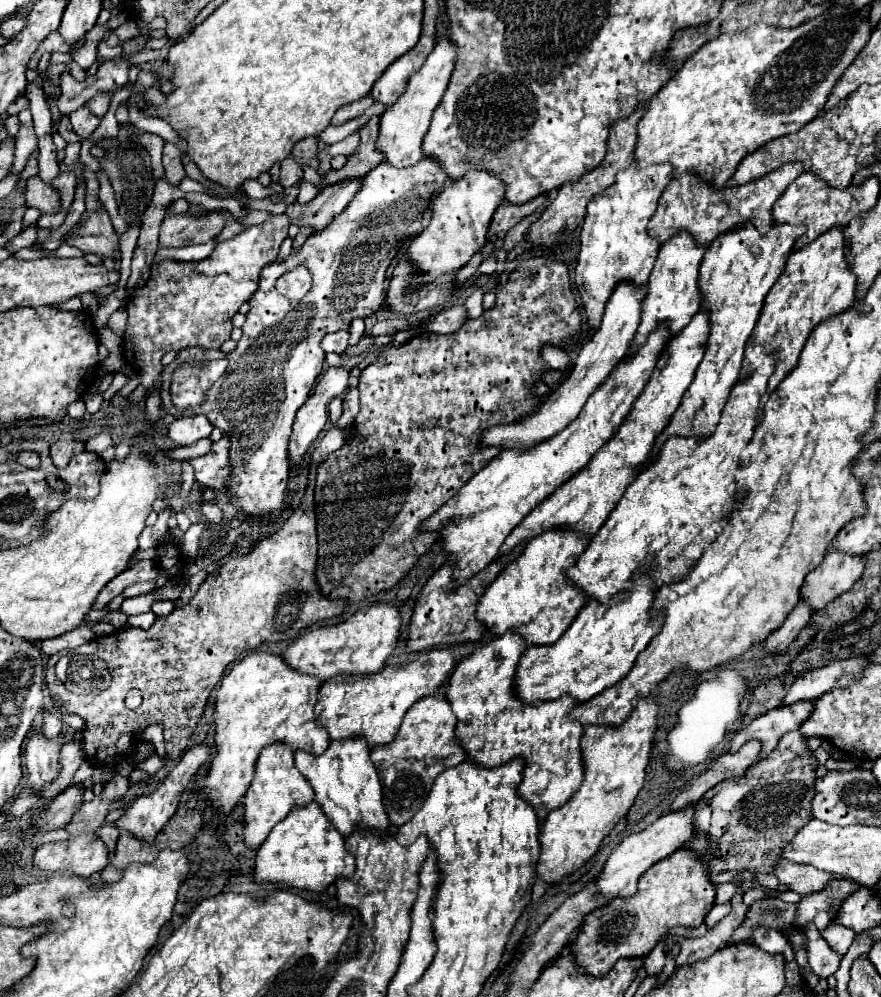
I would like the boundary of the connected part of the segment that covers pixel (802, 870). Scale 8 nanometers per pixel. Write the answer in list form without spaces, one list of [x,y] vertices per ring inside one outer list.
[[[780,860],[772,874],[778,878],[780,884],[788,886],[790,890],[798,892],[798,894],[808,894],[808,892],[818,892],[822,890],[830,880],[834,878],[844,878],[844,876],[836,876],[836,874],[828,874],[828,872],[820,872],[812,866],[798,866],[794,862],[788,860]]]

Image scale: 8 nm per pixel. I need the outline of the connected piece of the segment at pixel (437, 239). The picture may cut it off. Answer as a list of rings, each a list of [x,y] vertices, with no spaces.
[[[470,170],[460,180],[448,180],[444,190],[432,200],[432,220],[418,236],[414,236],[408,258],[418,266],[426,278],[414,282],[420,286],[424,282],[436,280],[440,274],[456,274],[480,248],[486,244],[488,226],[496,208],[504,202],[504,182],[486,170]]]

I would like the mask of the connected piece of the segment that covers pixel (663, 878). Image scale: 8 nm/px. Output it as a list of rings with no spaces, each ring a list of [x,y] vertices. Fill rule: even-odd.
[[[680,848],[640,876],[638,892],[632,898],[614,898],[608,906],[590,912],[566,948],[580,968],[602,978],[620,958],[642,958],[652,952],[674,926],[698,928],[712,908],[714,896],[716,886],[708,880],[708,868],[692,852]]]

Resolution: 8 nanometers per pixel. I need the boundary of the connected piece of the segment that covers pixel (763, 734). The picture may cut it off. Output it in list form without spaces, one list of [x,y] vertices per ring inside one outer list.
[[[796,702],[790,706],[780,706],[766,712],[764,716],[752,720],[744,730],[740,730],[740,734],[732,740],[730,752],[734,754],[748,740],[762,740],[764,756],[768,756],[776,748],[780,736],[784,736],[790,730],[796,730],[810,716],[812,708],[814,708],[814,702]]]

